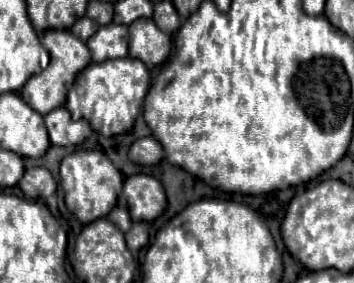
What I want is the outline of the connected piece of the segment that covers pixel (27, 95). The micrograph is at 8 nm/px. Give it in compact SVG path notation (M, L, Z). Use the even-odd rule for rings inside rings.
M50 29L46 31L41 43L44 49L50 53L50 65L42 71L32 75L26 85L20 91L20 97L38 113L46 115L56 107L62 107L66 101L66 93L68 93L68 83L72 83L76 79L76 75L90 63L90 53L84 41L80 41L78 37L74 37L70 30Z

